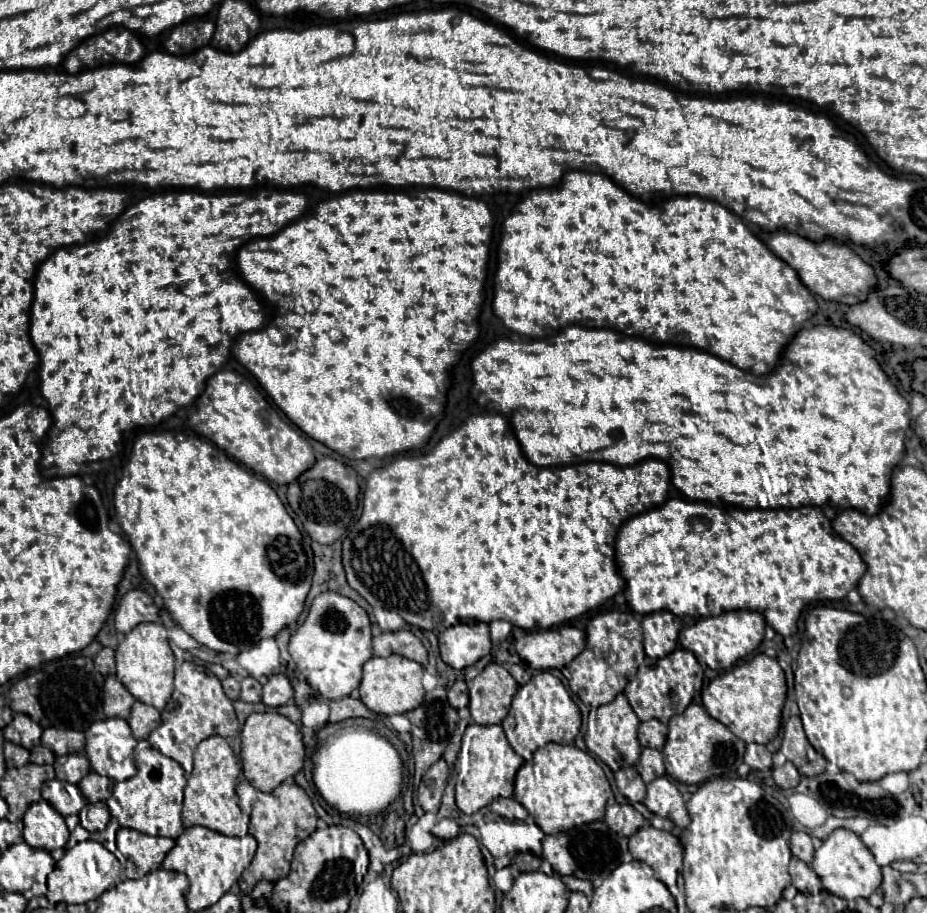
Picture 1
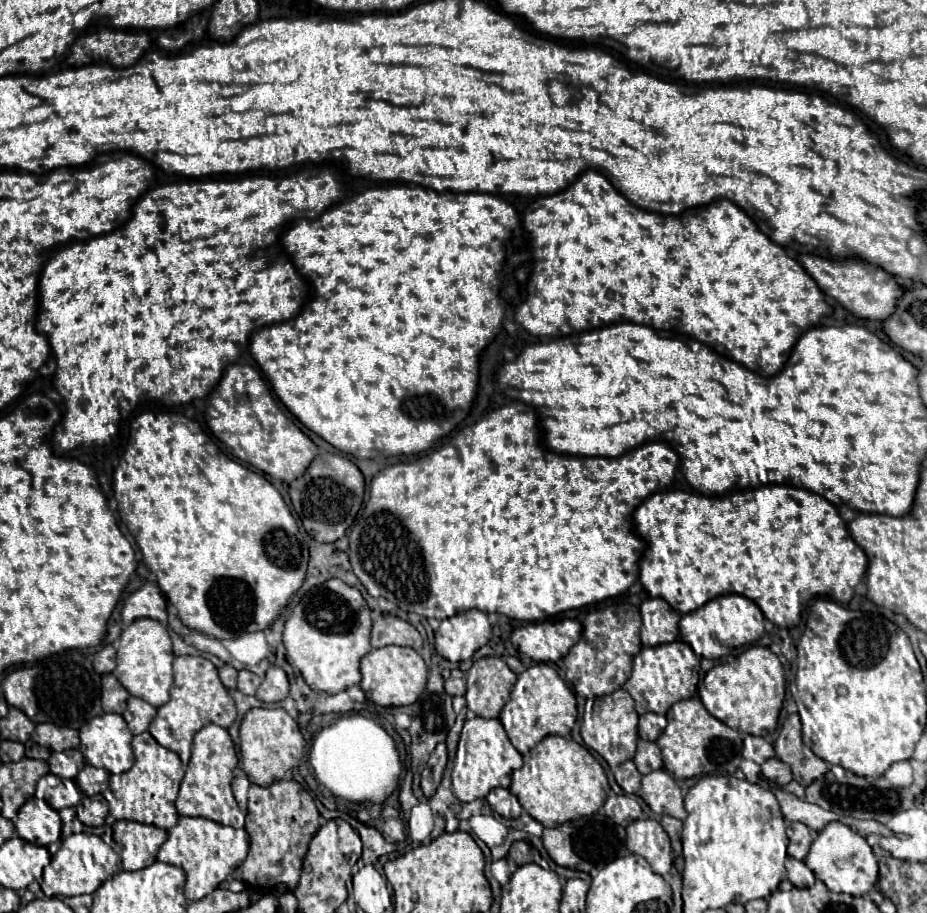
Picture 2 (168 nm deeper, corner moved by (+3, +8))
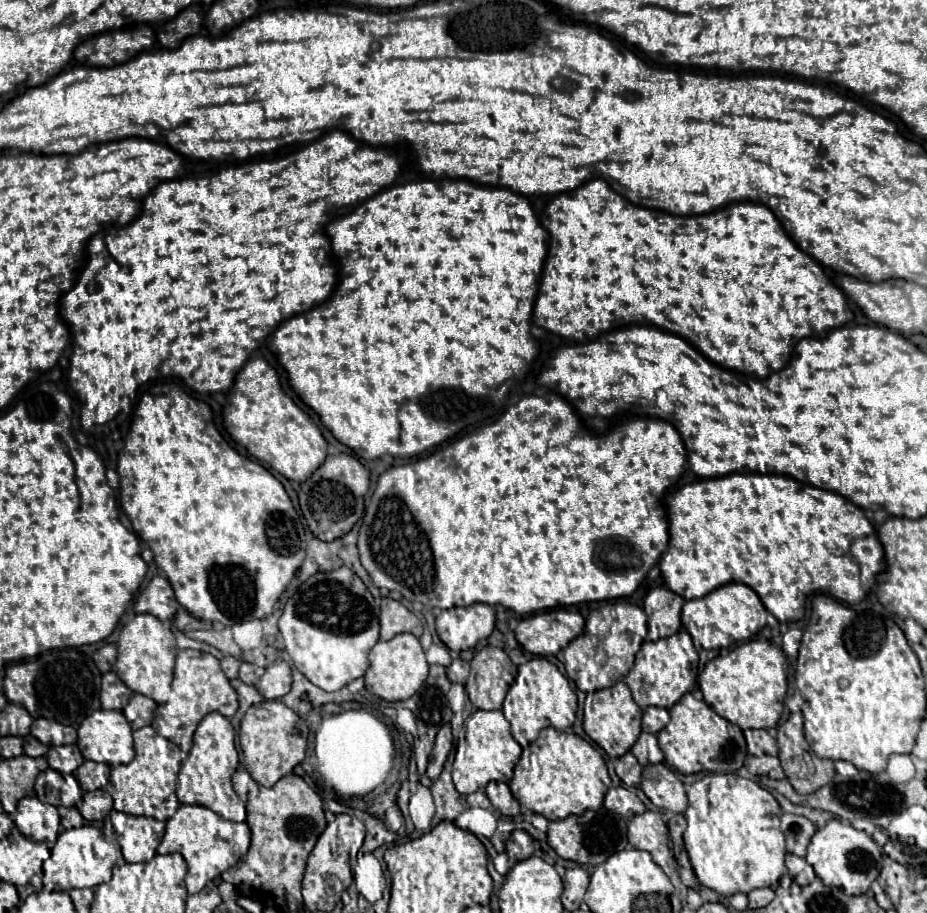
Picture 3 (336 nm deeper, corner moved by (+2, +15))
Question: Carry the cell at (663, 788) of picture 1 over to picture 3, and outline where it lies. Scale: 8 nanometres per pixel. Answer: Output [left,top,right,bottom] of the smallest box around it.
[641,764,689,812]

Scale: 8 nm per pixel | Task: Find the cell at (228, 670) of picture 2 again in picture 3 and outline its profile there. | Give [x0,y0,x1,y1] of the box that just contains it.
[221,656,241,680]

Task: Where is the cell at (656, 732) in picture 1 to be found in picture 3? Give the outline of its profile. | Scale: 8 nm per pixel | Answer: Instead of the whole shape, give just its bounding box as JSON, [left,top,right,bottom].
[643,706,669,734]

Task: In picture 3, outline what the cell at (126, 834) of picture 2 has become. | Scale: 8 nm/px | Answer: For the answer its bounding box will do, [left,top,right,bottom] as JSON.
[111,812,165,863]

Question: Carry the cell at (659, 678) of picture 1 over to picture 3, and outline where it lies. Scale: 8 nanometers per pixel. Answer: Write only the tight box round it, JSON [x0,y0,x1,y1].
[623,630,699,710]

